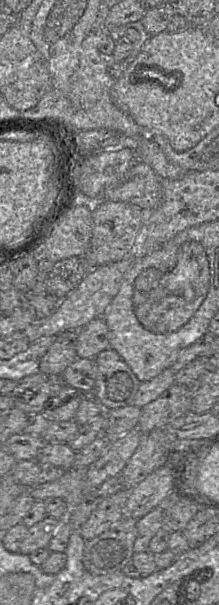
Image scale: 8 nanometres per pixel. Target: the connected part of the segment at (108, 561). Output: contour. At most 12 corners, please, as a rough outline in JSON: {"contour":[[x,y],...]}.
{"contour":[[123,517],[85,540],[83,565],[122,572],[134,554],[136,521]]}

